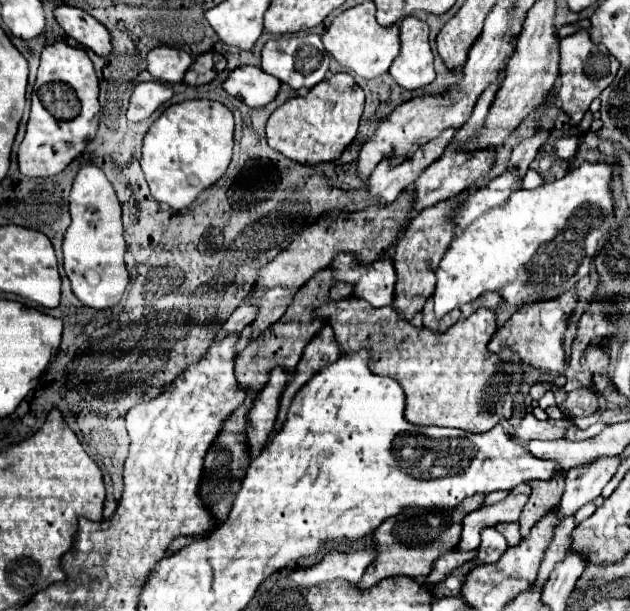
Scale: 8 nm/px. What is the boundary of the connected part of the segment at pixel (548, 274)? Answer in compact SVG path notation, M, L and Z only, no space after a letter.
M584 162L560 180L534 190L520 188L504 208L492 208L468 228L456 232L436 268L436 318L484 292L498 290L508 304L520 306L532 300L556 298L576 286L590 272L600 238L608 236L614 224L610 184L610 164Z

